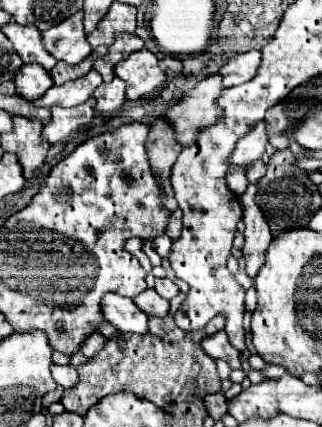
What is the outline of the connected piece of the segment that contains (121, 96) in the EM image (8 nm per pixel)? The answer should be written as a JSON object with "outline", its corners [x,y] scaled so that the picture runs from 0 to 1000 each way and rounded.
{"outline":[[[351,183],[339,197],[307,197],[289,215],[295,230],[295,258],[339,267],[363,262],[388,244],[388,197],[376,183]]]}

